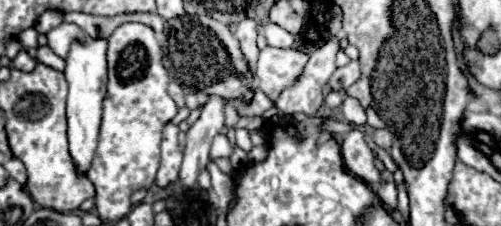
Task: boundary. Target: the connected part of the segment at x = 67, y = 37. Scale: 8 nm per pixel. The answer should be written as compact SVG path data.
M62 23L54 27L46 37L48 37L50 49L62 59L66 59L72 41L82 41L82 43L88 41L86 33L82 33L82 29L78 29L78 25L72 25L72 23Z

